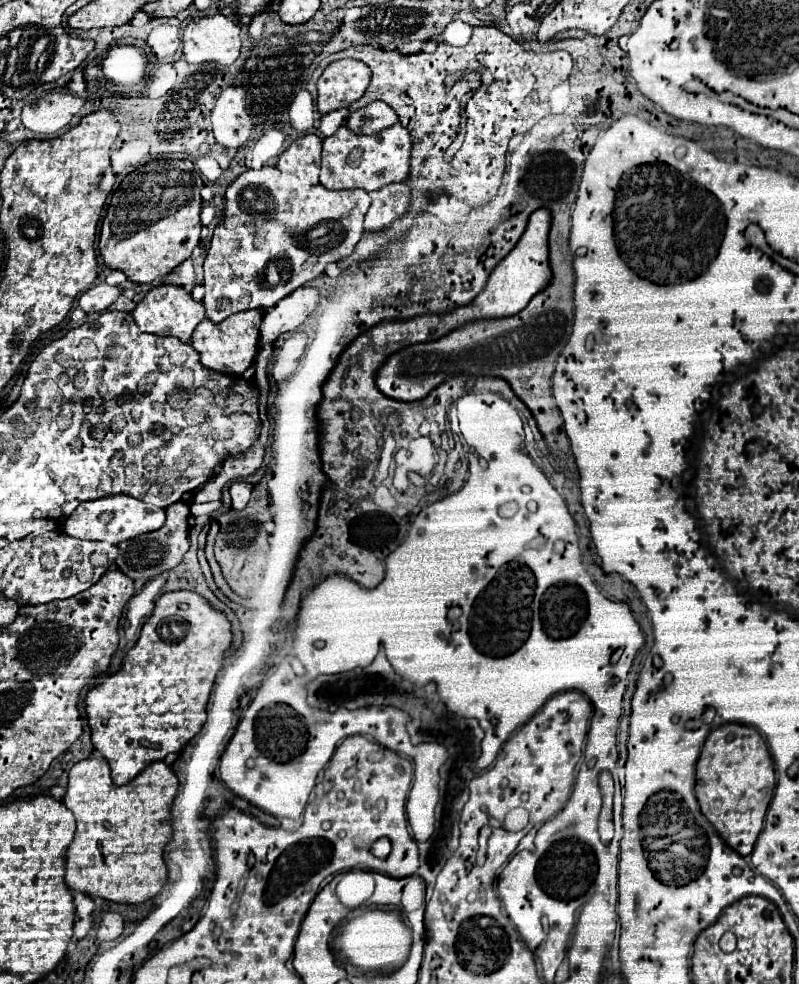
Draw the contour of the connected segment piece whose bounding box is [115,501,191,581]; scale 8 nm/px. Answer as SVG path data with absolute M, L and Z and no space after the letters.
M177 501L167 507L167 521L161 529L153 533L145 533L141 537L133 537L133 541L119 543L119 557L117 567L127 573L131 579L155 579L161 573L171 571L175 565L181 563L183 555L189 549L189 505L183 501Z

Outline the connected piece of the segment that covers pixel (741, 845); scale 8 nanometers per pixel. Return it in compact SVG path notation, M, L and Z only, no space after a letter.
M725 723L709 733L697 761L695 795L701 813L711 821L721 839L739 855L749 855L753 851L773 789L775 769L771 753L757 729L741 723Z

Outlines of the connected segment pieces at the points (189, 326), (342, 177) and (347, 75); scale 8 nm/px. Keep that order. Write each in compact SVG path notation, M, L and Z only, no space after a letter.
M159 285L153 287L143 301L137 303L135 311L133 311L133 319L137 323L137 327L145 333L153 333L153 335L173 335L179 337L181 341L189 341L193 329L205 319L205 307L201 301L195 301L191 297L191 293L187 293L183 287L177 285Z
M395 123L377 135L357 135L345 125L323 141L323 163L321 163L321 185L327 189L365 189L375 191L393 181L405 181L409 177L411 161L411 133Z
M339 59L331 63L317 81L319 113L349 107L365 93L369 79L371 69L357 59Z

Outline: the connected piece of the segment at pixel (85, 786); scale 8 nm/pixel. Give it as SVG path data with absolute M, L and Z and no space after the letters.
M89 757L75 763L69 771L69 787L63 803L77 819L77 833L73 845L65 855L65 883L69 889L77 889L89 897L101 897L115 903L143 903L155 897L167 881L167 865L163 861L163 849L173 837L171 805L179 789L179 779L165 761L153 761L131 783L115 785L111 781L111 769L103 757Z

